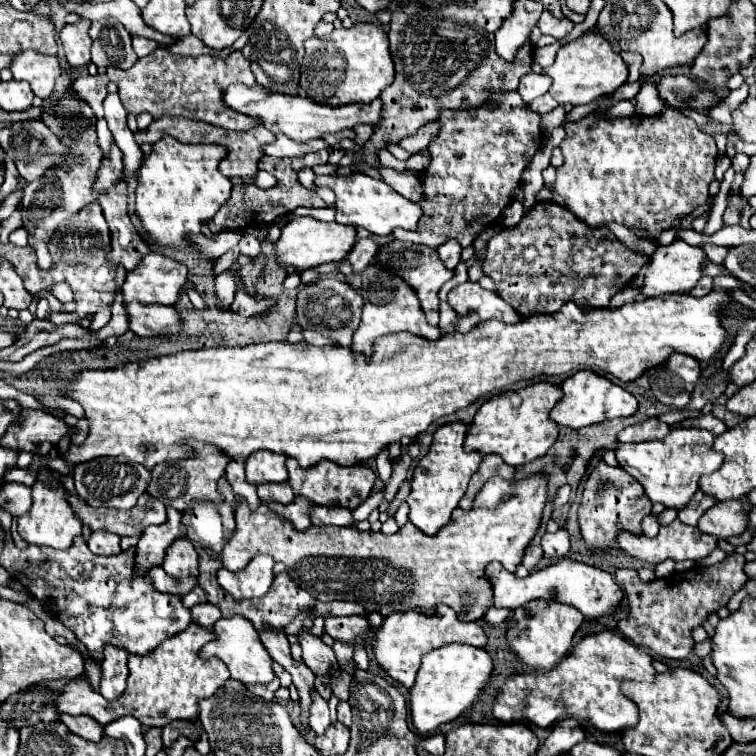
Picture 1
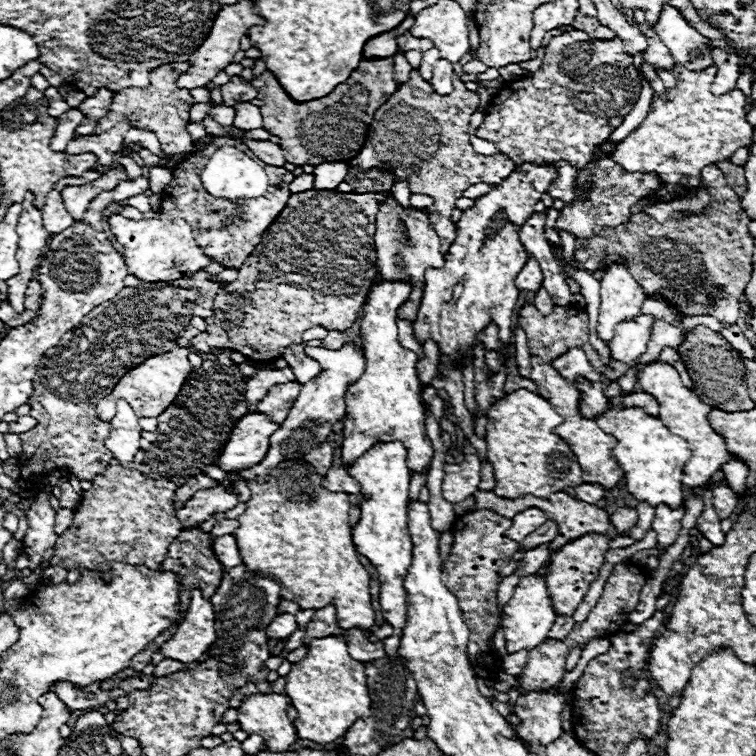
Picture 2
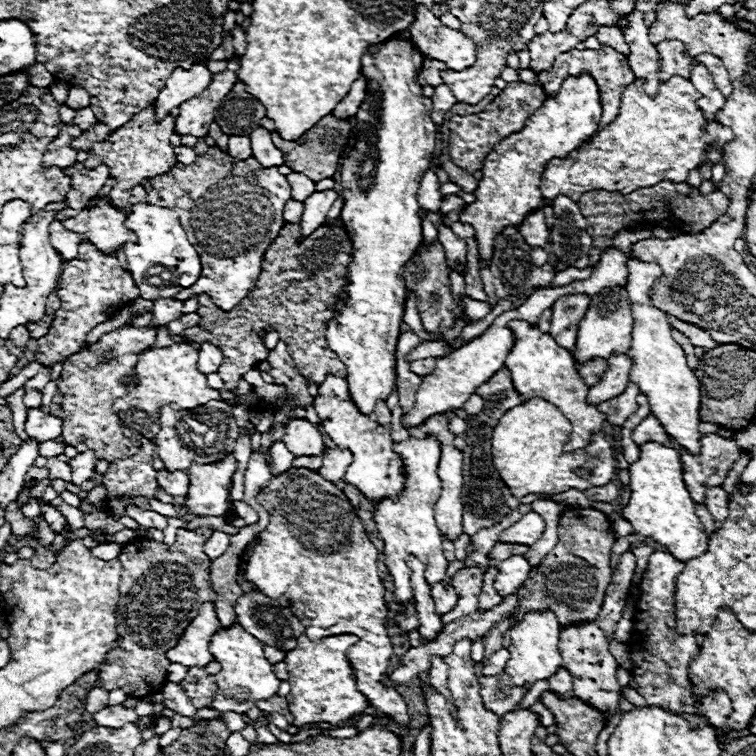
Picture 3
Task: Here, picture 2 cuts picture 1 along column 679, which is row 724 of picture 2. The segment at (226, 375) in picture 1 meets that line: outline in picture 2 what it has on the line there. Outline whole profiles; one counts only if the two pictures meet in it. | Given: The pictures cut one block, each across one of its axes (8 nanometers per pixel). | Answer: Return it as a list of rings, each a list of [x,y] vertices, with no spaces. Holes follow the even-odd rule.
[[[340,636],[314,638],[308,642],[308,656],[302,662],[292,664],[292,670],[286,676],[286,694],[298,710],[294,720],[298,736],[316,744],[334,742],[344,736],[358,718],[370,716],[370,694],[364,664],[348,654],[346,640]]]

